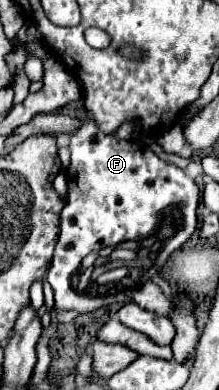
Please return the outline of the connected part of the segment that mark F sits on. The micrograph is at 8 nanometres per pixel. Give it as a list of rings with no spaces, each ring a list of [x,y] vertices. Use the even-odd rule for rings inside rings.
[[[84,119],[84,125],[70,135],[68,147],[72,155],[66,169],[70,197],[62,209],[60,239],[56,243],[54,261],[48,271],[48,283],[54,289],[54,311],[74,311],[76,315],[84,315],[106,305],[126,301],[130,289],[122,289],[122,295],[84,293],[82,285],[72,281],[82,259],[100,247],[116,247],[118,241],[138,241],[142,237],[154,235],[162,217],[170,211],[170,215],[176,217],[176,233],[162,241],[160,257],[164,265],[168,257],[198,229],[196,209],[200,205],[200,189],[194,179],[184,173],[184,169],[160,159],[150,147],[102,135],[94,119]]]

